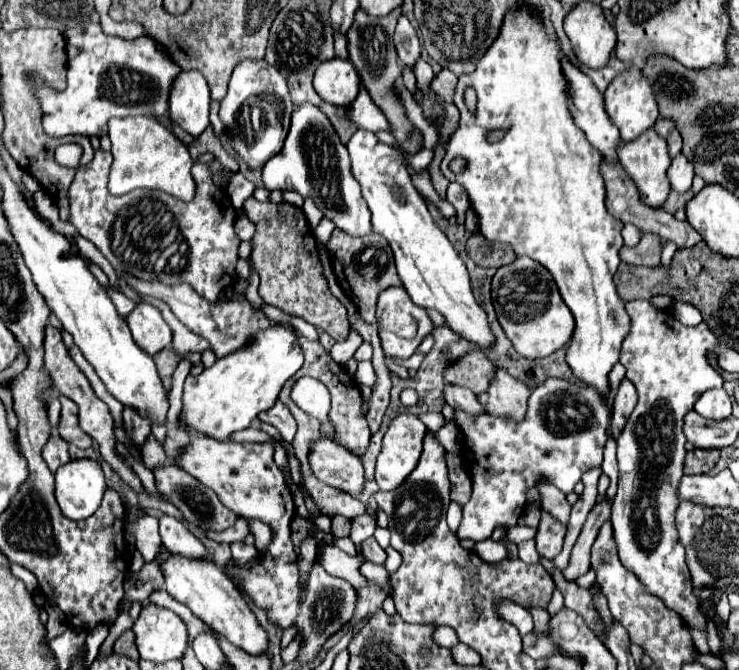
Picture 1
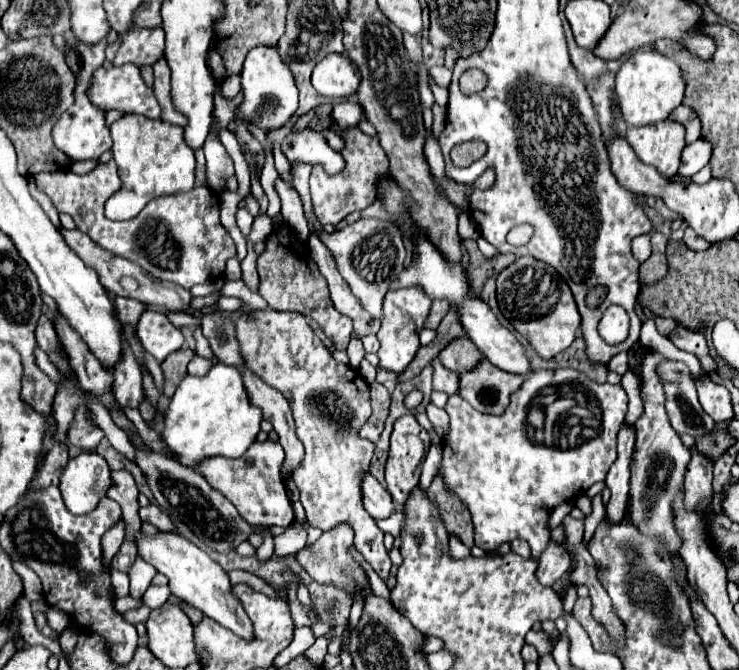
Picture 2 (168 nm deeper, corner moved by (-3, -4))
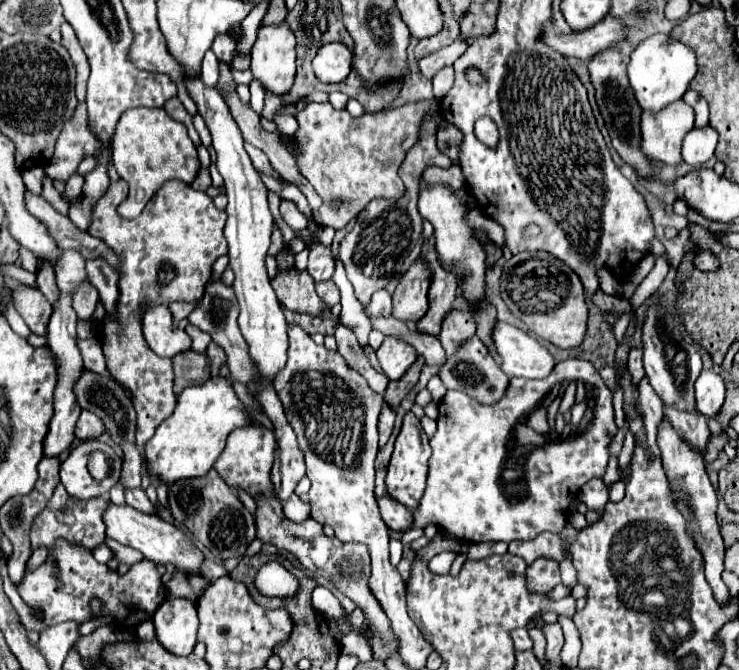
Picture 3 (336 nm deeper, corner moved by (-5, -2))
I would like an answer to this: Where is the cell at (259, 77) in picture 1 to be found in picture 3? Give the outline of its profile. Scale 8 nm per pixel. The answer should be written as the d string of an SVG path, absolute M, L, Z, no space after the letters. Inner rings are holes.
M288 22L260 26L250 70L274 94L286 94L296 76L296 36Z

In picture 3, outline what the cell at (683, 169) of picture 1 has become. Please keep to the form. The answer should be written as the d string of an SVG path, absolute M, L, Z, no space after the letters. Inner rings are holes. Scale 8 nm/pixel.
M710 126L694 128L684 138L682 160L688 162L690 166L704 166L714 156L716 142L718 142L718 134Z

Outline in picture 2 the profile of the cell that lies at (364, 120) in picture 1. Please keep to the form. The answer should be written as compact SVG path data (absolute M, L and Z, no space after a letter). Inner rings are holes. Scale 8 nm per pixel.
M348 100L334 104L332 116L334 116L336 124L338 124L342 130L358 128L358 124L360 124L362 120L366 120L364 108L362 108L356 100Z

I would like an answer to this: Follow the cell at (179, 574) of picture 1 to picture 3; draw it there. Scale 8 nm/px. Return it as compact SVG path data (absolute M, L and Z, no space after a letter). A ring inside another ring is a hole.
M108 504L108 508L102 514L102 520L106 524L106 538L112 538L124 546L132 546L134 550L142 552L148 560L156 564L174 564L184 574L198 574L200 564L204 560L202 552L192 544L192 540L178 530L174 524L164 522L160 516L154 514L140 514L138 510L132 510L126 504Z

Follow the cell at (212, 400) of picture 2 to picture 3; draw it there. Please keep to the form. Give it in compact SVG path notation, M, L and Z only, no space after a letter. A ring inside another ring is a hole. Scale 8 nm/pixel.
M210 378L202 386L190 386L178 396L178 404L144 446L146 468L164 484L204 476L220 458L228 434L238 426L248 426L248 416L226 378Z

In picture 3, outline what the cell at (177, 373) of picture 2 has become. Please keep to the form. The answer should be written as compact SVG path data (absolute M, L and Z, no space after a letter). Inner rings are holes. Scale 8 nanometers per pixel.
M186 350L186 352L176 354L172 358L172 362L174 362L174 374L176 374L176 380L174 380L176 394L180 394L180 390L184 390L184 386L196 386L210 378L210 362L208 362L206 354Z

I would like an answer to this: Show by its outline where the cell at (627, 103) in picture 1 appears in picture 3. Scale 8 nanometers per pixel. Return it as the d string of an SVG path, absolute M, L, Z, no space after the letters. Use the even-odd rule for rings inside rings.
M654 34L644 38L632 52L628 64L628 78L642 110L662 110L670 102L682 98L694 76L696 76L694 50L678 40L672 40L670 34Z

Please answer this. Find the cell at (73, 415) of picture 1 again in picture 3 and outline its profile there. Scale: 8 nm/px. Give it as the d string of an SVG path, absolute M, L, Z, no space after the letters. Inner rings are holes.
M82 410L80 418L76 422L76 432L74 434L76 434L78 440L92 440L92 438L98 438L98 436L104 434L104 424L96 414L92 414L88 410Z

